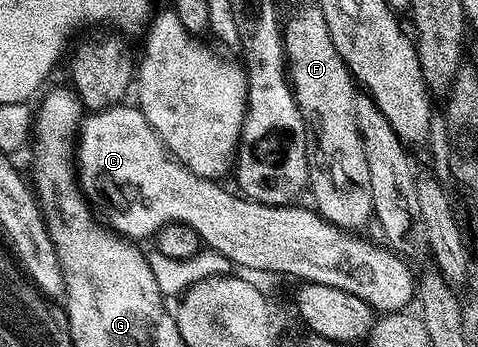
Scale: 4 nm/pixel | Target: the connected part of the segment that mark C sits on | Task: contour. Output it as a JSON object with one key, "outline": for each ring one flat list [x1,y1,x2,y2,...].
{"outline":[[120,103,112,107,112,109,101,109,92,112,82,122,77,138,77,176,83,190,83,196,87,198,88,202,96,210,103,209,104,214,102,213,102,216,105,218,106,224,122,237,128,238,136,243,143,243,146,237,147,240,154,238,155,234,166,227,170,221,173,223,185,223,197,231,200,242,206,248,225,255,225,258,231,261,232,266,239,268,240,265,243,269,256,269,259,273,289,273,300,277,298,280,303,283,321,283,322,285,329,285,331,287,341,287,343,291,349,291,351,295,357,295,357,299,365,299,365,303,369,303,371,308,380,314,397,313,406,310,410,306,407,304,412,304,413,298,416,296,416,274,411,274,410,267,405,263,407,261,394,249,384,247,382,244,380,244,381,246,374,245,373,242,366,241,365,238,361,237,363,235,356,235,354,232,347,232,341,226,335,226,333,223,324,219,314,208,308,207,308,209,302,209,302,204,299,203,266,205,263,202,252,201,238,192,233,191,233,193,230,193,223,186,223,183,220,183,218,180,209,177,198,177,190,167,183,165,178,158,168,152,167,146,163,144,162,138,159,137,157,131,149,123,149,119,134,104]]}

